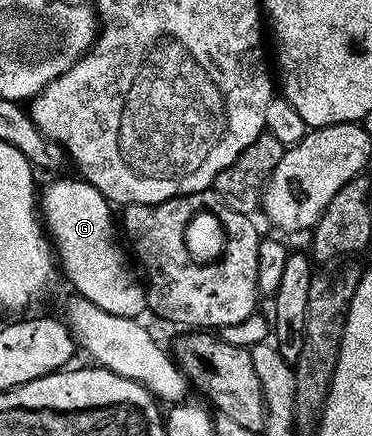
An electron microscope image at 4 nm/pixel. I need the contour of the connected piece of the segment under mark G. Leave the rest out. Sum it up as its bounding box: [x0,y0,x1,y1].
[41,178,147,319]

